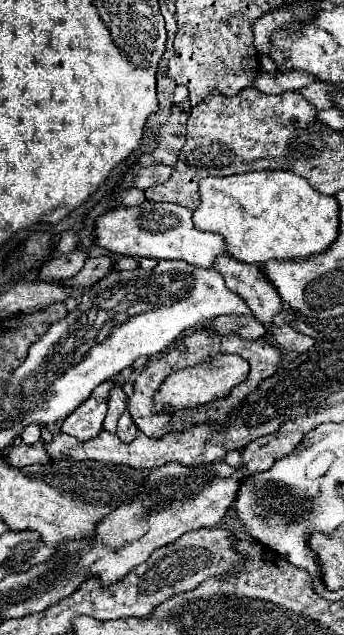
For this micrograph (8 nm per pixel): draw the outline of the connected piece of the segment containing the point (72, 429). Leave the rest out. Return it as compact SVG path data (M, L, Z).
M104 381L104 385L100 385L100 389L96 389L96 393L92 393L92 397L88 397L88 401L80 409L76 409L76 413L64 419L62 433L68 433L82 441L96 437L102 431L102 421L108 411L108 395L112 387L114 381Z

